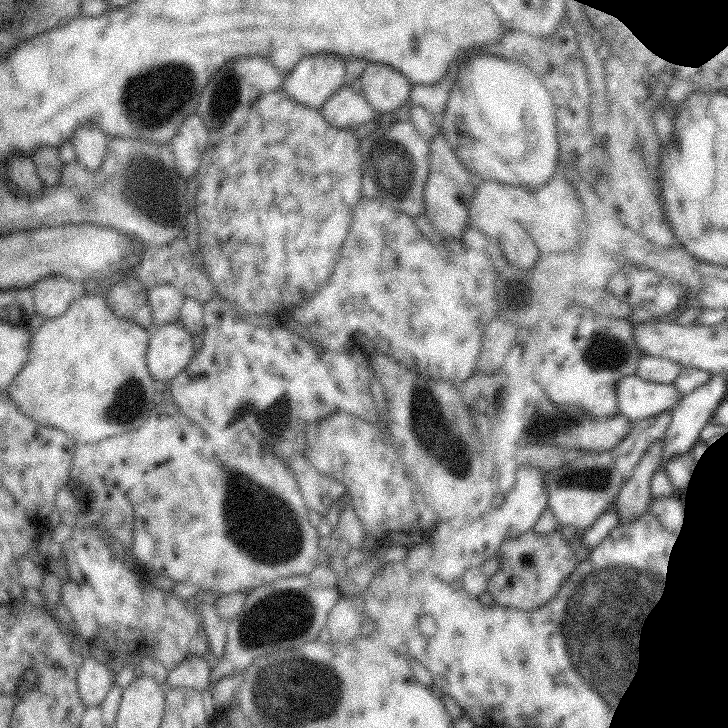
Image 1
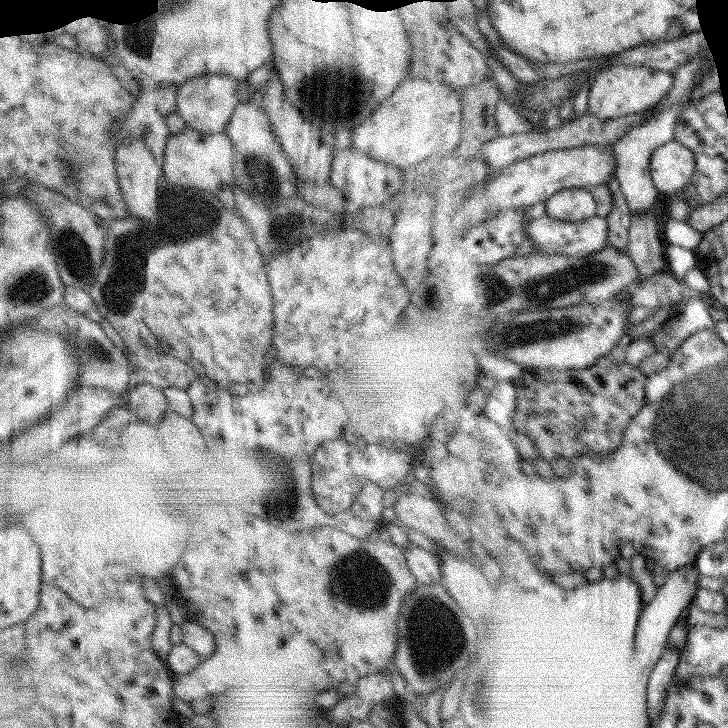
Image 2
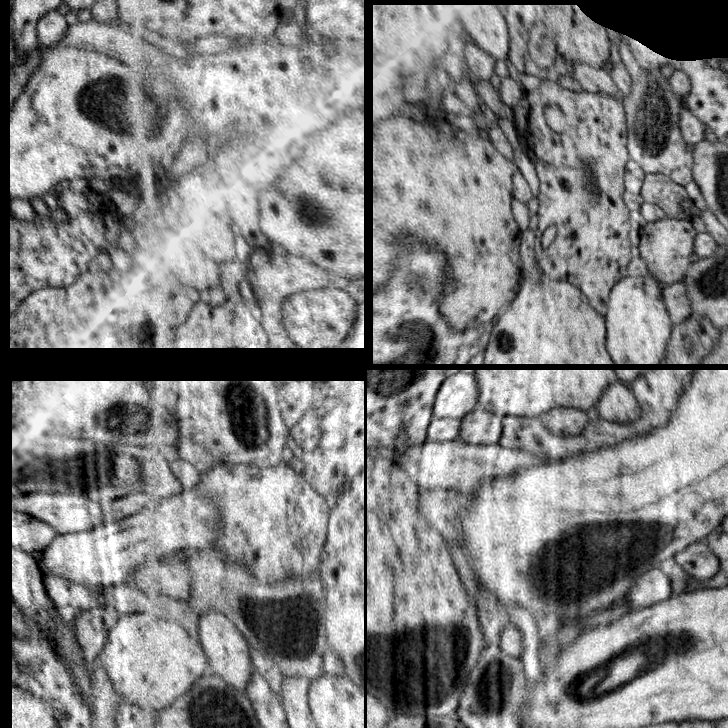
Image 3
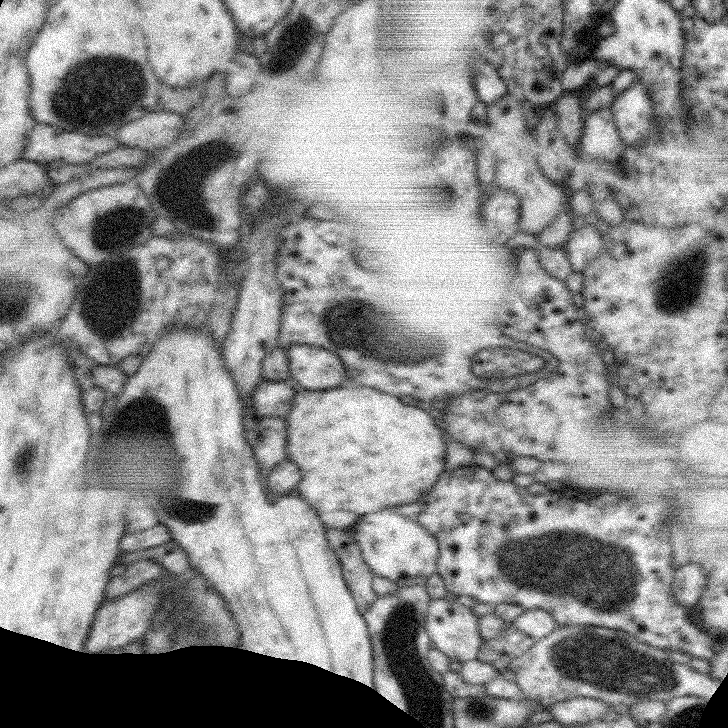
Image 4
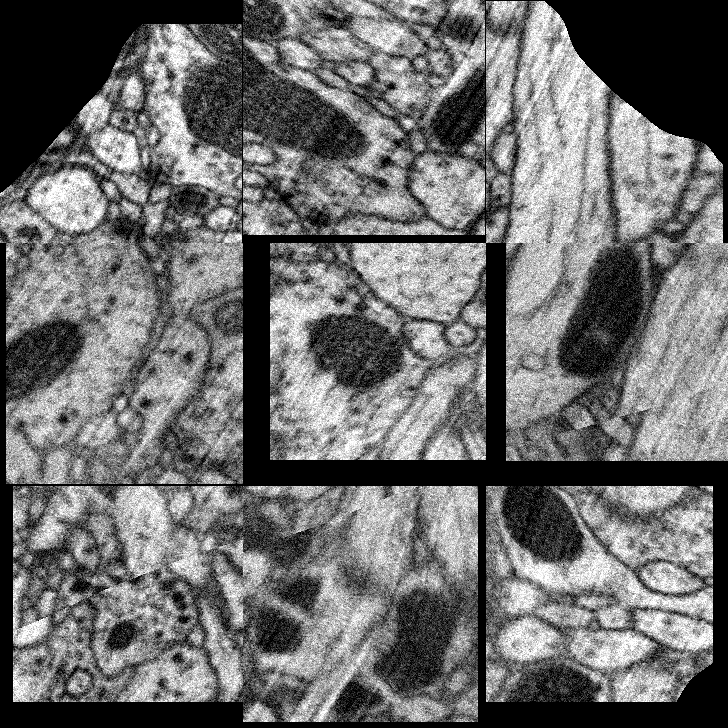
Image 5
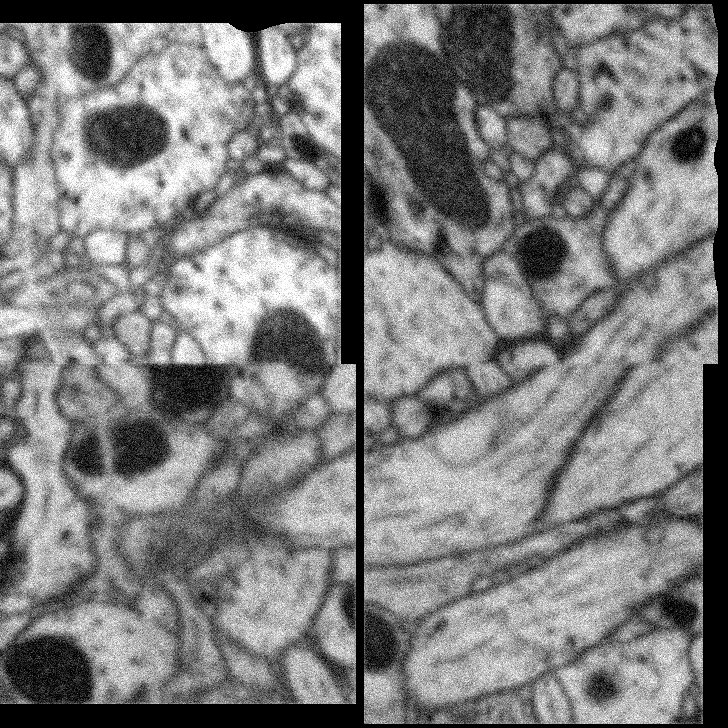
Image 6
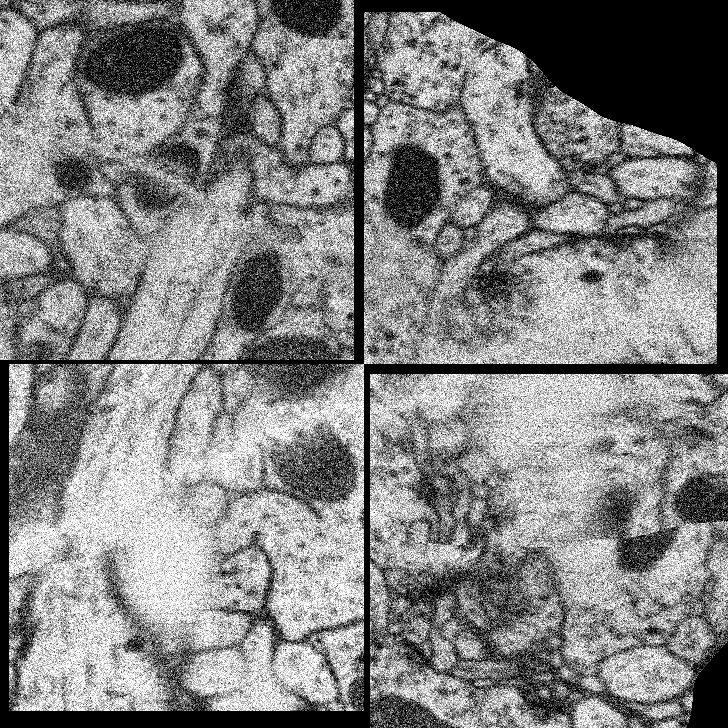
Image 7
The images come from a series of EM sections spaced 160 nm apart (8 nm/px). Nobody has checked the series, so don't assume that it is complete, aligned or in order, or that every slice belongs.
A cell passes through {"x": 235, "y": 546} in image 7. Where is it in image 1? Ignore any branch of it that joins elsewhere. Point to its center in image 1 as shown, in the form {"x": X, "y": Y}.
{"x": 166, "y": 302}

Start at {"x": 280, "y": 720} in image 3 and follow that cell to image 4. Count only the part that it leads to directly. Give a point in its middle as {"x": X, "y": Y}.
{"x": 45, "y": 143}

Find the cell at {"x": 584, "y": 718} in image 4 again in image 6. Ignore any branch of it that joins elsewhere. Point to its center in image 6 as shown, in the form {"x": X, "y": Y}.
{"x": 584, "y": 17}

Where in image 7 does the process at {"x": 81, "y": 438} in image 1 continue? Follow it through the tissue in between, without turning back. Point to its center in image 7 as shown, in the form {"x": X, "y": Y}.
{"x": 326, "y": 563}

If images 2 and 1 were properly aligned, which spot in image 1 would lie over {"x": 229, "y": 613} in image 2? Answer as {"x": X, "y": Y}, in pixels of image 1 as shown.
{"x": 154, "y": 488}

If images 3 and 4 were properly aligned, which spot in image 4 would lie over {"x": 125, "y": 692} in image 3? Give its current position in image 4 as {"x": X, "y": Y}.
{"x": 159, "y": 1}

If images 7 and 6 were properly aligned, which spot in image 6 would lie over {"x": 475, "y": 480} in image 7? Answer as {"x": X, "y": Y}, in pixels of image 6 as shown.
{"x": 153, "y": 245}

